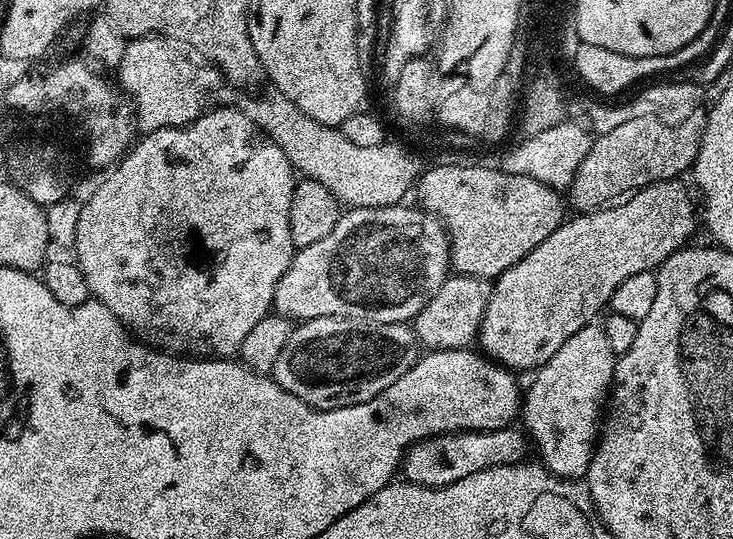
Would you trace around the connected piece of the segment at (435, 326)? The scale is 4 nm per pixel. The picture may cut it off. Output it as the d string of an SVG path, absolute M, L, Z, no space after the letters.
M449 275L443 286L422 306L414 321L416 343L424 350L469 347L477 339L480 316L492 293L492 284L477 276Z

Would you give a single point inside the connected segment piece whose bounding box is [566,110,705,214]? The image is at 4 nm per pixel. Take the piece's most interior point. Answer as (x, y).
(646, 150)

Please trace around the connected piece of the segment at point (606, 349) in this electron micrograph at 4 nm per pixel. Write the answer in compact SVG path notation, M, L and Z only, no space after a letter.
M593 322L578 334L570 334L558 346L554 358L535 369L536 377L523 389L518 413L519 419L524 419L523 431L528 433L535 451L540 451L539 463L552 475L563 480L587 477L602 427L602 405L612 386L617 359L603 327Z

